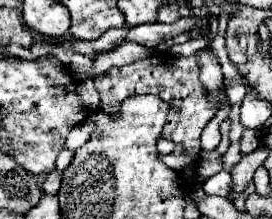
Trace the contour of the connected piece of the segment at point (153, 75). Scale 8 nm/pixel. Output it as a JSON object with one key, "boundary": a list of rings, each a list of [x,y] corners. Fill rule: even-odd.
{"boundary":[[[155,54],[149,56],[145,60],[127,64],[127,66],[119,66],[119,68],[111,68],[105,74],[93,78],[95,88],[101,96],[99,106],[103,106],[105,112],[115,112],[115,108],[119,108],[119,104],[133,94],[157,94],[161,100],[165,100],[167,104],[171,104],[171,116],[167,118],[167,124],[163,128],[163,138],[175,142],[175,144],[183,144],[185,152],[195,156],[199,154],[199,138],[203,128],[207,126],[207,122],[215,116],[217,106],[211,104],[207,90],[203,88],[201,80],[199,80],[199,64],[197,64],[199,54],[191,54],[187,58],[181,56],[171,56],[171,54]]]}

